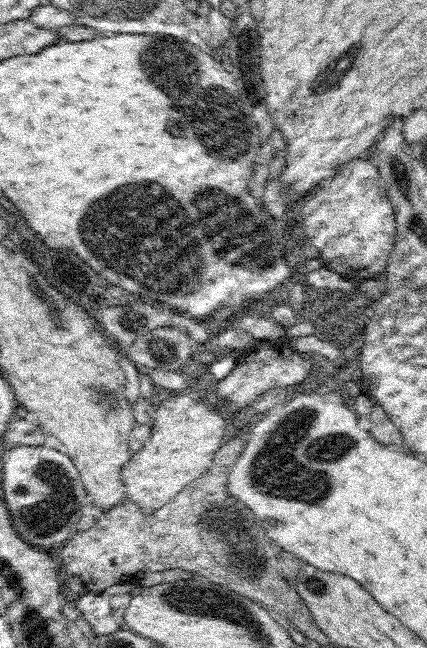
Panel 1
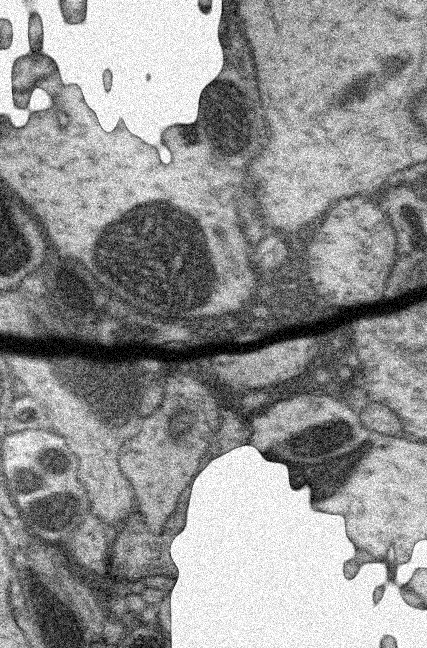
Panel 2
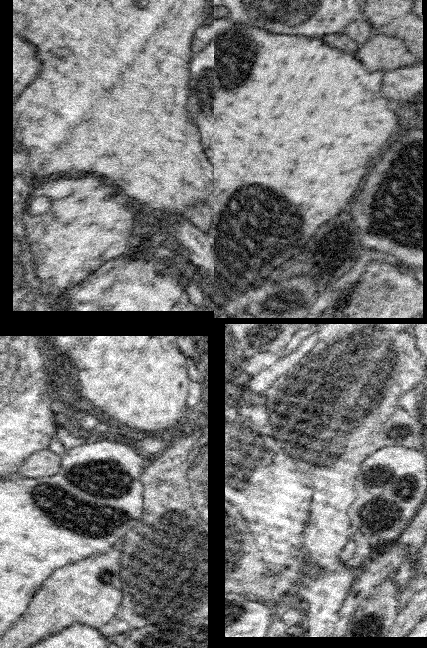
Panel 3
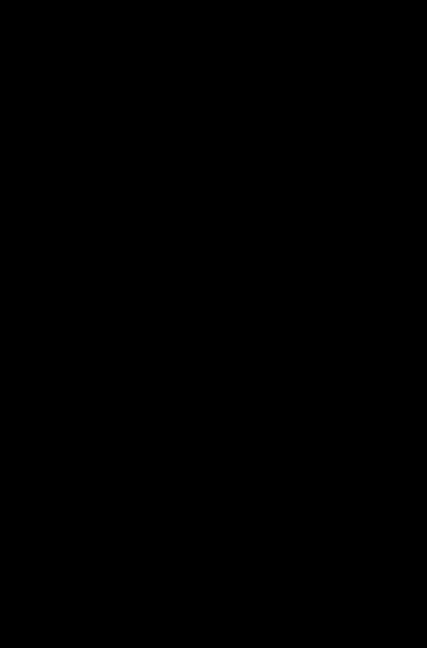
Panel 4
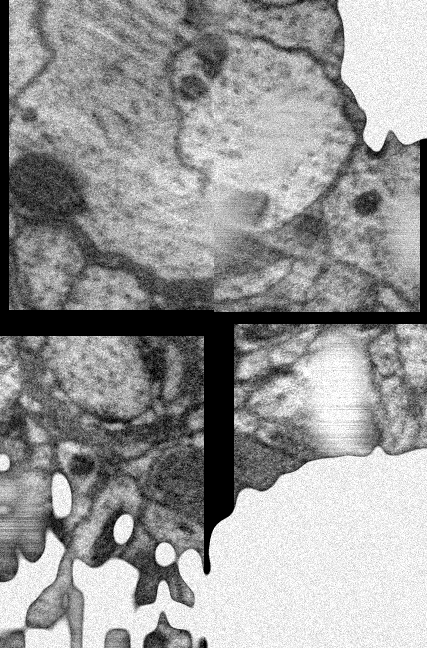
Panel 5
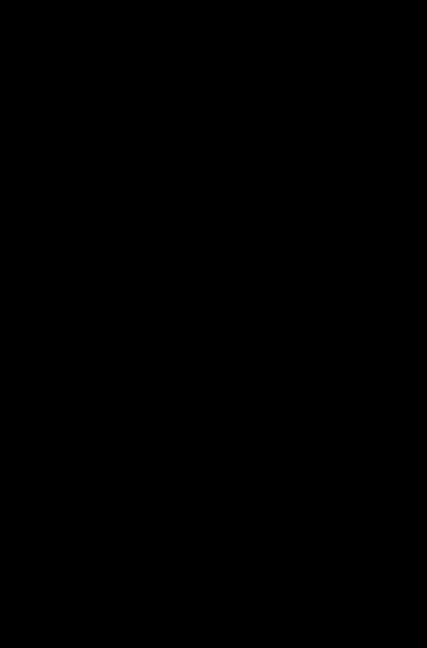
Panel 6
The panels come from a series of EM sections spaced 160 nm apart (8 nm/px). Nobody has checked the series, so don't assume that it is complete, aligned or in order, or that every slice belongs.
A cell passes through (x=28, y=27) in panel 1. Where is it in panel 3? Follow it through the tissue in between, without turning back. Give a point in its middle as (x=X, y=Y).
(x=380, y=53)

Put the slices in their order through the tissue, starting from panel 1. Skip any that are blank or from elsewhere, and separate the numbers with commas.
1, 2, 3, 5

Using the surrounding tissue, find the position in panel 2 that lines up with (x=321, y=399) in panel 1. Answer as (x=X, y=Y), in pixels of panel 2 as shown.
(x=307, y=385)

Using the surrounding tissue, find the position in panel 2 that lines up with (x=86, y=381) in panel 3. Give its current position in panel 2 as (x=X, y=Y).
(x=330, y=341)

